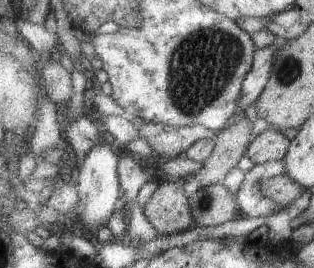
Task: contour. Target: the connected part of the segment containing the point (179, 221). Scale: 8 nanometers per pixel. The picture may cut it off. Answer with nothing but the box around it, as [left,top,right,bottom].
[144,181,195,236]

